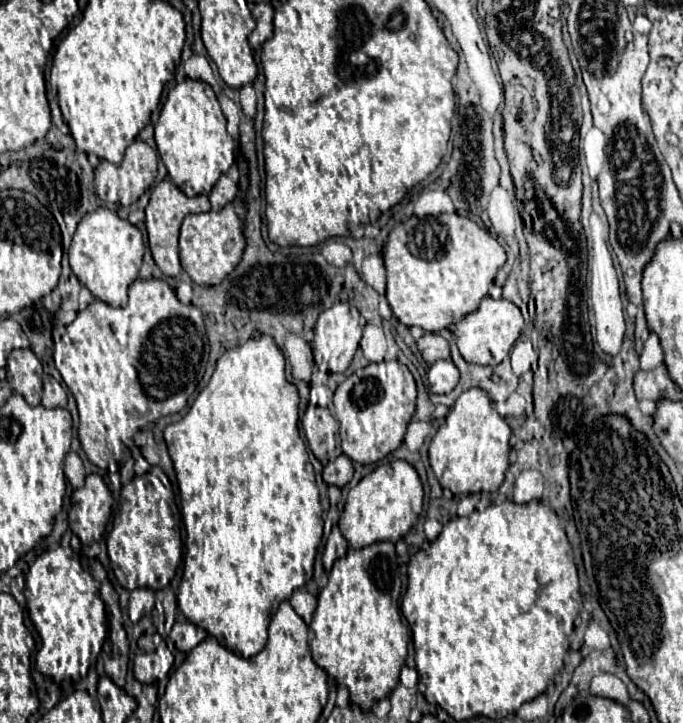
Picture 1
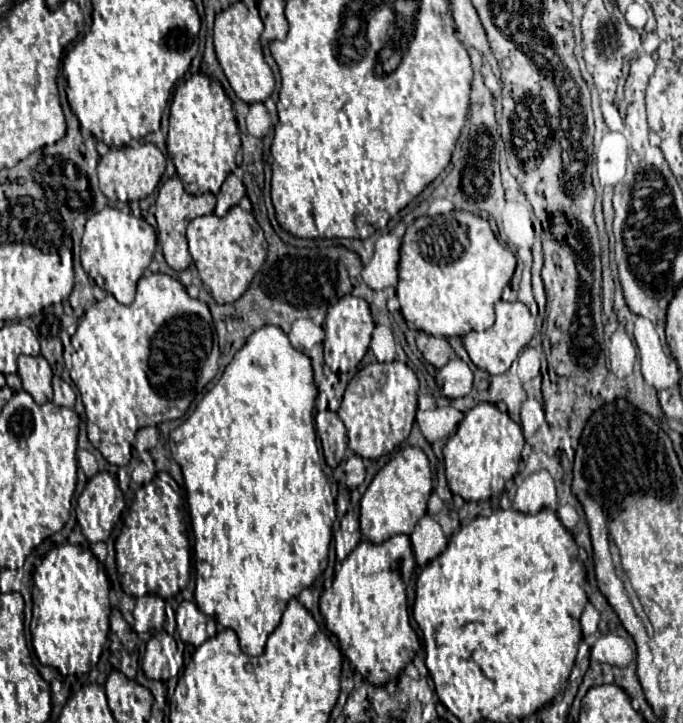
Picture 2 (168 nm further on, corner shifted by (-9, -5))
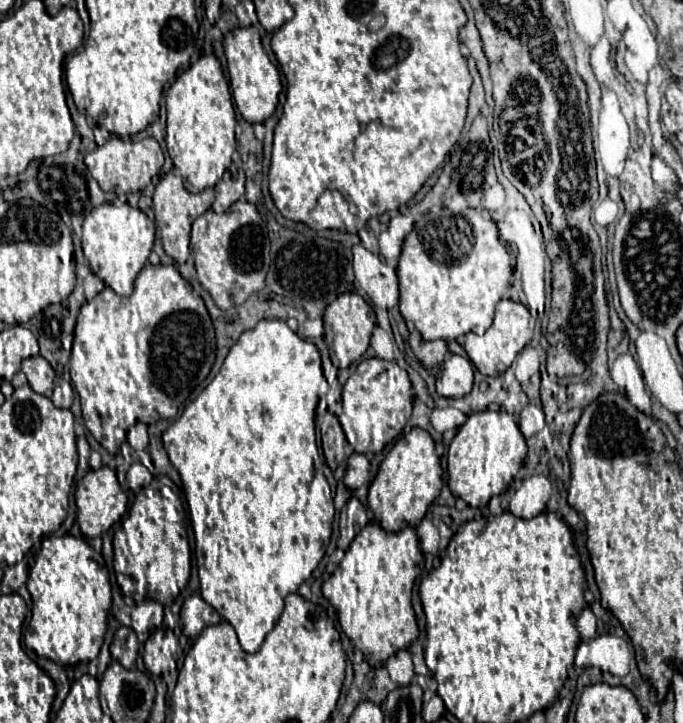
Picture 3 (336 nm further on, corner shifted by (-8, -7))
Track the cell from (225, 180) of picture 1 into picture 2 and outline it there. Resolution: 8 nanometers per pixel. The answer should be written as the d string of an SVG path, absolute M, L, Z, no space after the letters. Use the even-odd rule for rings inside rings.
M232 173L232 175L224 181L224 185L222 185L220 193L218 193L218 203L216 203L216 211L214 211L214 213L216 213L218 217L224 217L224 215L228 213L228 209L234 207L234 205L238 205L244 195L246 195L246 189L244 189L242 181Z

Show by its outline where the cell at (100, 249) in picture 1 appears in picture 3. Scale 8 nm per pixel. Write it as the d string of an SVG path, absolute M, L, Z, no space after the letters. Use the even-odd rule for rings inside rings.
M101 203L83 221L83 253L91 265L91 271L105 281L117 295L131 295L133 281L143 269L153 249L155 223L137 207L129 203L111 205Z

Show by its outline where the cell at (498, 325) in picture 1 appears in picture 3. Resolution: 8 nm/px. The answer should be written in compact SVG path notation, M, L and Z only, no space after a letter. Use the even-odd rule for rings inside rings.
M503 299L497 305L495 311L495 321L493 325L485 331L485 335L475 335L469 333L465 337L465 351L471 359L471 363L483 373L483 375L501 375L503 371L509 369L509 365L513 363L513 359L517 357L517 353L531 341L533 337L533 327L535 327L535 319L531 317L531 313L527 311L525 305L511 301L511 299Z

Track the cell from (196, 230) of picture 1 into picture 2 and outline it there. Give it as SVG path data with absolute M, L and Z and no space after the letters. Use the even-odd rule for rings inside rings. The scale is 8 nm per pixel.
M238 205L232 207L226 217L216 217L214 213L196 217L188 225L186 237L198 275L218 303L232 303L248 289L248 281L264 263L268 251L264 233L254 221L254 215L242 211Z

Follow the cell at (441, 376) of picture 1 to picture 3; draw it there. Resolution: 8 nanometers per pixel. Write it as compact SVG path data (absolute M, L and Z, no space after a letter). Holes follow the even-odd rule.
M447 353L437 377L437 393L443 397L463 397L473 387L473 365L467 357Z

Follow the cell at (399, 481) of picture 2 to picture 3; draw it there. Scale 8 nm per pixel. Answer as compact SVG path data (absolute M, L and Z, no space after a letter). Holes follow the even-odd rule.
M413 427L405 433L387 457L381 461L379 473L369 487L369 507L375 513L375 519L387 531L399 531L405 525L417 527L419 521L425 517L429 505L439 497L441 491L441 457L435 451L435 441L425 429Z

